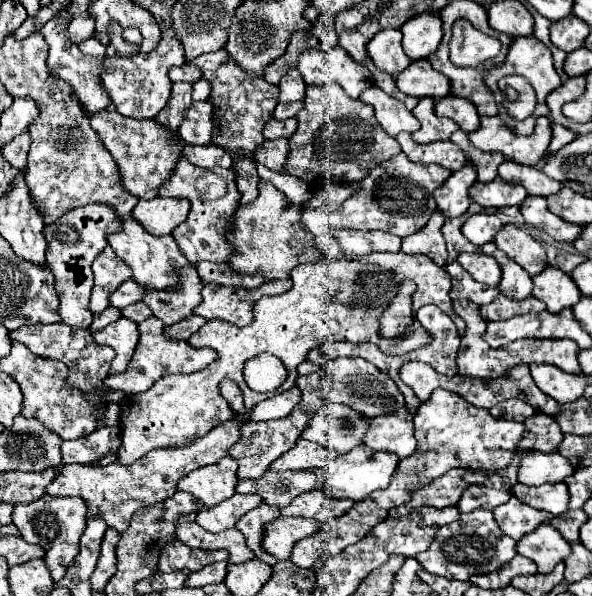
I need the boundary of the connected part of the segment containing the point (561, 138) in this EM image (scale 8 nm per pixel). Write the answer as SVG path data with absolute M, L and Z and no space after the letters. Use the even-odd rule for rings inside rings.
M551 122L551 130L553 130L553 138L551 138L551 144L549 144L549 150L547 152L555 152L555 150L559 150L561 146L569 144L575 138L575 134L571 130L565 130L557 122Z

